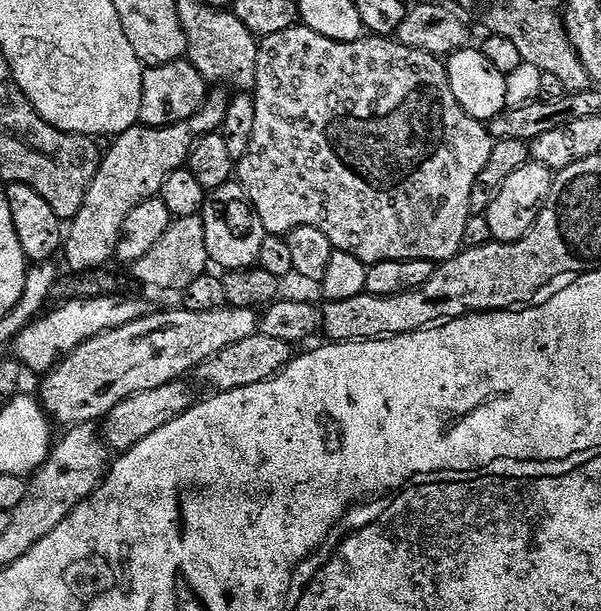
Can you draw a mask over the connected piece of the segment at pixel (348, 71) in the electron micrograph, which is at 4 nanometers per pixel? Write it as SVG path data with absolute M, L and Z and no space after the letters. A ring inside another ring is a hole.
M297 23L291 29L277 31L277 35L269 35L259 41L259 54L257 55L257 75L255 76L255 88L253 90L255 106L257 107L257 119L253 123L253 139L249 139L249 151L237 163L237 183L249 195L261 223L265 227L267 234L286 235L293 232L297 227L317 227L325 231L325 235L331 240L331 245L336 251L357 255L369 267L381 263L382 261L434 261L442 263L453 259L463 249L465 239L465 223L473 216L471 212L471 196L473 195L473 183L477 183L477 175L485 168L485 163L489 163L489 155L493 155L495 138L491 135L491 130L484 122L473 119L463 110L461 103L457 103L457 95L453 95L453 87L449 87L449 75L446 64L440 58L429 55L425 51L417 51L413 47L405 47L397 39L391 37L376 37L374 35L364 35L356 42L334 42L319 35L317 31L308 29L306 25Z

